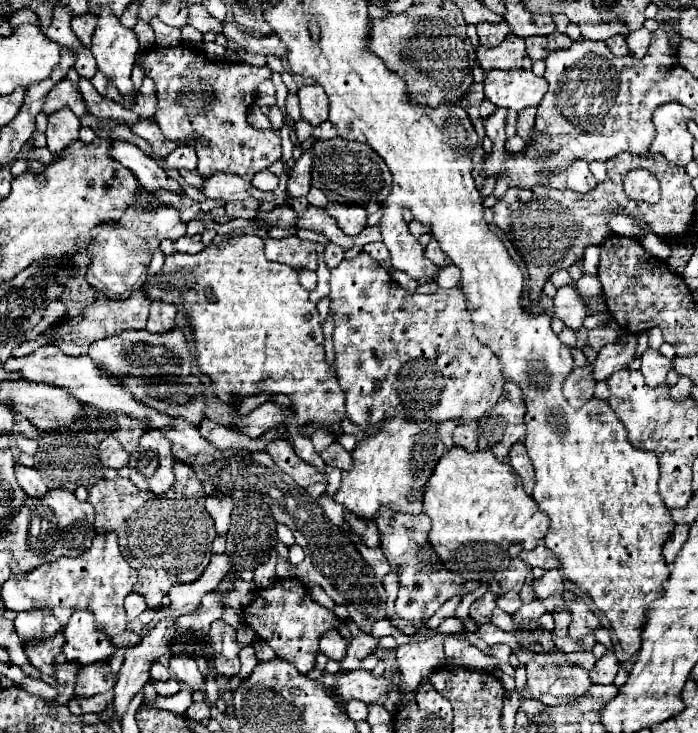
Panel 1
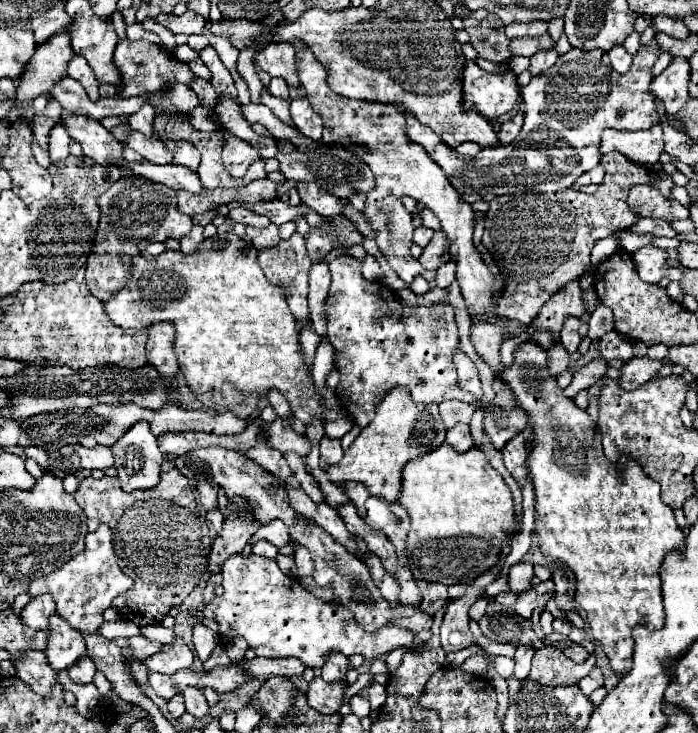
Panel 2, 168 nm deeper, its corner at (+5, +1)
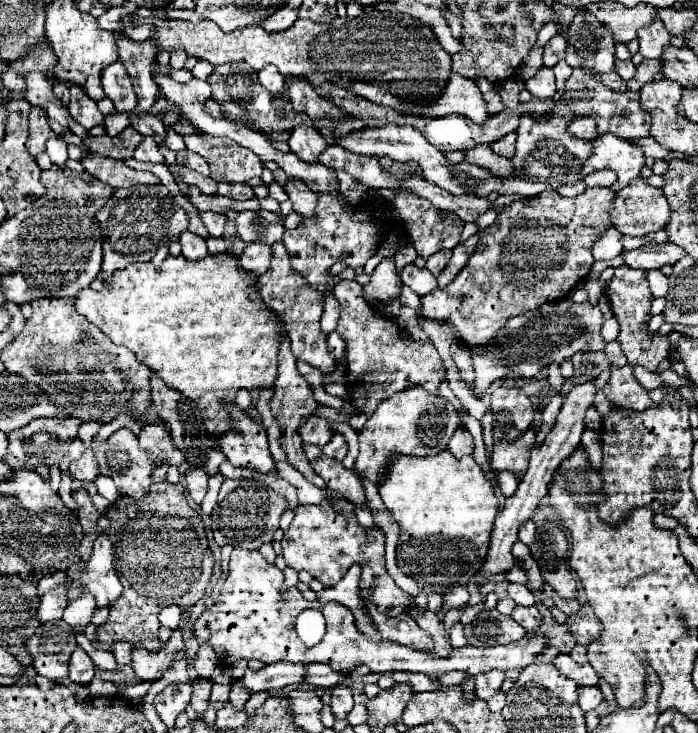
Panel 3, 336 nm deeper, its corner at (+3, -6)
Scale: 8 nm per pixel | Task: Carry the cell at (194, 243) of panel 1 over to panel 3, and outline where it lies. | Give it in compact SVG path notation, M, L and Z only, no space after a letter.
M191 231L181 233L179 243L181 243L181 247L183 247L183 255L185 255L189 261L205 259L205 257L209 255L209 253L207 253L205 239L201 239L199 235L195 235L195 233L191 233Z

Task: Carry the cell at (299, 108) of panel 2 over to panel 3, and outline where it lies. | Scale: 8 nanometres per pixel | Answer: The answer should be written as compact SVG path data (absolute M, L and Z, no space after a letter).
M299 125L289 137L291 153L295 153L305 163L317 163L319 155L327 149L327 141L317 133L315 127Z

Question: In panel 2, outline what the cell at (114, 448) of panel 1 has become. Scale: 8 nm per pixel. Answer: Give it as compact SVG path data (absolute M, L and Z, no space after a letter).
M77 444L75 452L81 458L81 468L87 468L87 470L93 470L93 468L105 470L105 468L113 466L113 462L115 462L115 456L113 456L109 446L99 446L97 444L93 448L85 448L85 446Z

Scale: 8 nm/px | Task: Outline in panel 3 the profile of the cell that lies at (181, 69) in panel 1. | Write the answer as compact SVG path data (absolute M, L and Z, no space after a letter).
M121 61L107 65L101 73L101 81L103 81L105 95L113 101L117 113L131 113L135 109L137 97Z

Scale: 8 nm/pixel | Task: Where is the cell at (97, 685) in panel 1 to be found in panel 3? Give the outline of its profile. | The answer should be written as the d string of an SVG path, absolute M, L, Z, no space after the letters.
M77 647L73 653L71 653L71 661L69 661L69 677L79 683L79 685L87 685L95 675L95 665L91 661L91 657L81 649Z

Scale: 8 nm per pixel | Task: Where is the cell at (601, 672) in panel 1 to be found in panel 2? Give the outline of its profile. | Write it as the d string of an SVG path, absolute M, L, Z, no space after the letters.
M595 666L595 668L593 668L593 670L591 670L591 672L589 672L581 682L579 682L579 688L583 690L583 694L589 696L593 690L597 690L599 686L603 686L603 680L605 680L605 678L603 678L601 668Z

